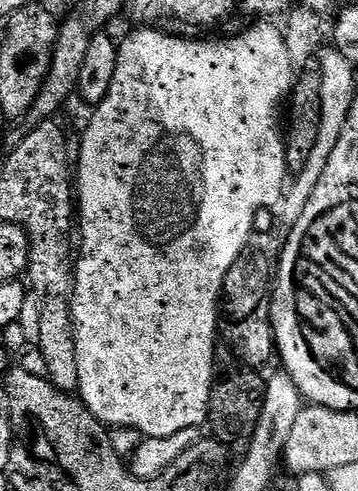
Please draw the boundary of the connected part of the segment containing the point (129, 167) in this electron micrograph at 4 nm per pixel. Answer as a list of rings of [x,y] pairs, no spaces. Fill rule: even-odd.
[[[268,20],[257,21],[258,25],[253,25],[250,29],[245,29],[242,33],[237,33],[234,37],[225,37],[222,41],[188,41],[185,37],[172,37],[169,33],[164,33],[161,27],[137,27],[137,30],[124,42],[120,42],[117,51],[117,66],[115,67],[115,79],[111,79],[111,87],[107,95],[92,110],[93,118],[89,121],[89,126],[85,129],[85,134],[79,143],[80,153],[75,162],[75,197],[79,202],[79,229],[81,225],[81,258],[75,261],[75,276],[73,278],[73,338],[75,339],[75,355],[77,356],[77,389],[80,400],[85,402],[90,414],[96,417],[102,425],[106,427],[116,427],[119,429],[134,429],[141,433],[142,438],[165,437],[175,435],[176,432],[185,428],[198,428],[206,424],[209,416],[209,400],[211,391],[215,384],[213,377],[213,360],[217,357],[217,345],[219,346],[219,302],[223,297],[225,288],[225,276],[227,271],[231,271],[231,263],[239,259],[239,255],[245,250],[245,245],[255,232],[253,224],[257,221],[261,209],[268,205],[277,205],[281,201],[281,192],[285,189],[285,165],[287,166],[287,145],[283,140],[283,129],[277,126],[277,116],[282,116],[283,106],[287,98],[293,91],[295,80],[295,68],[291,57],[287,51],[287,43],[284,42],[282,30],[276,24]],[[177,225],[179,227],[179,239],[177,245],[181,249],[190,249],[189,254],[173,253],[173,240],[177,237]]]

